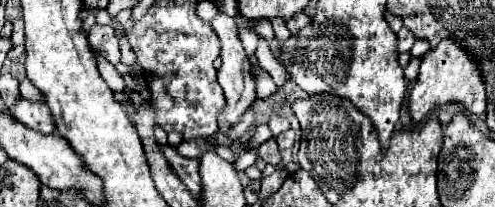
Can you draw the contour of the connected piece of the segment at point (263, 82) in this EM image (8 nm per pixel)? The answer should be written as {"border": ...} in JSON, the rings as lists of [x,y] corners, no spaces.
{"border":[[[255,55],[249,57],[249,61],[252,66],[256,69],[257,79],[256,83],[256,97],[258,99],[266,99],[271,96],[271,82],[273,79],[268,75],[267,72],[261,69],[258,65],[258,60]]]}

